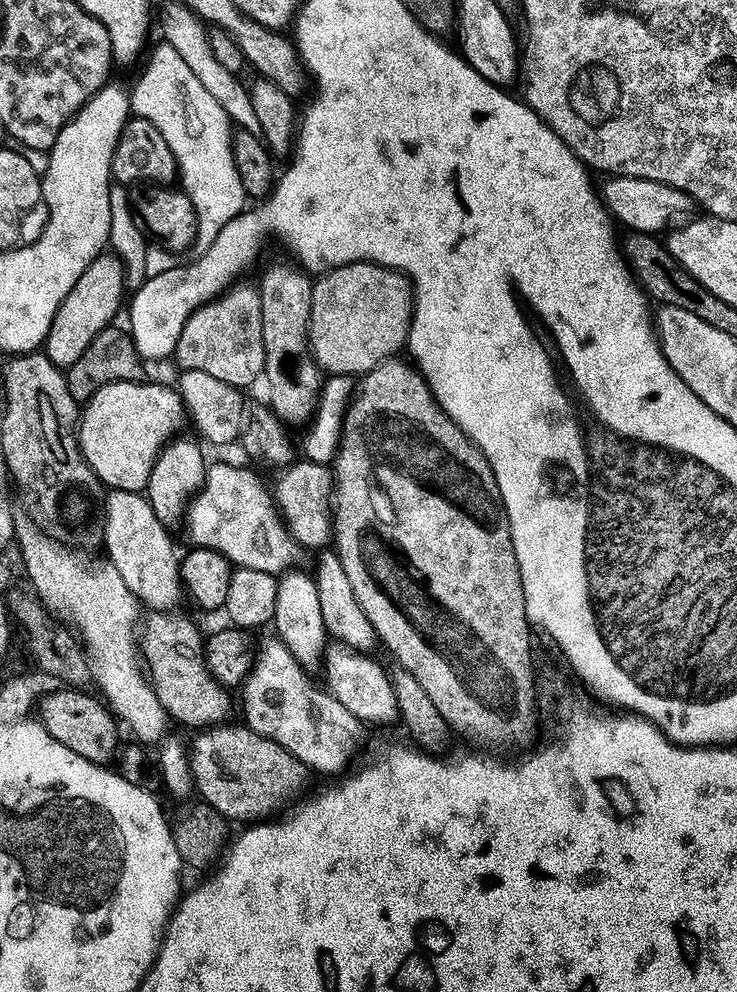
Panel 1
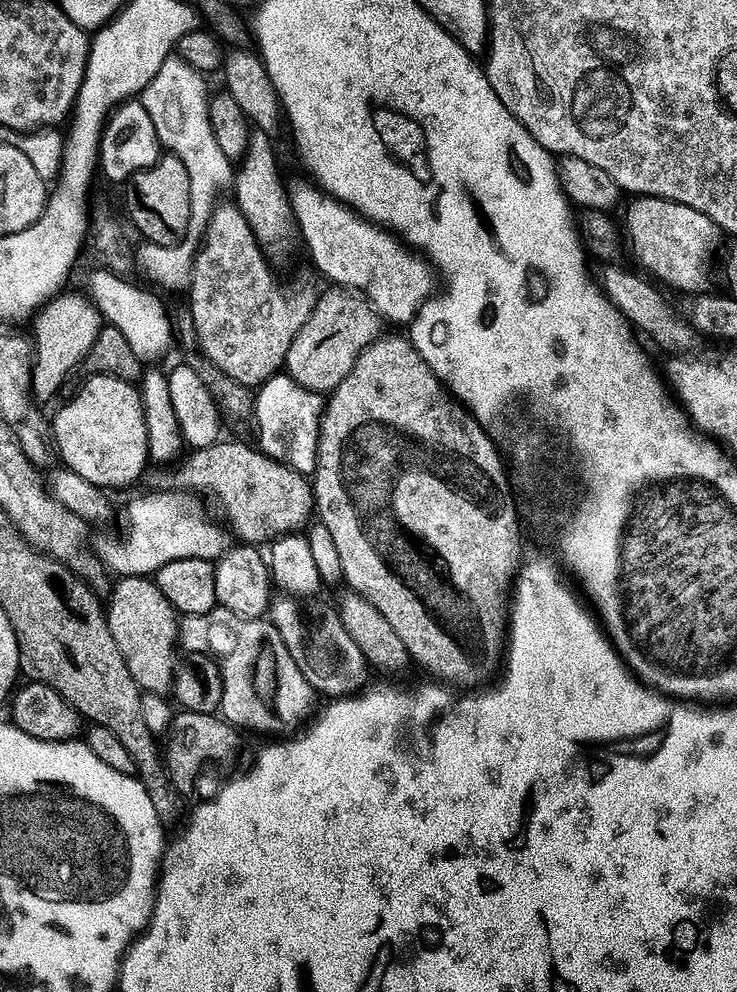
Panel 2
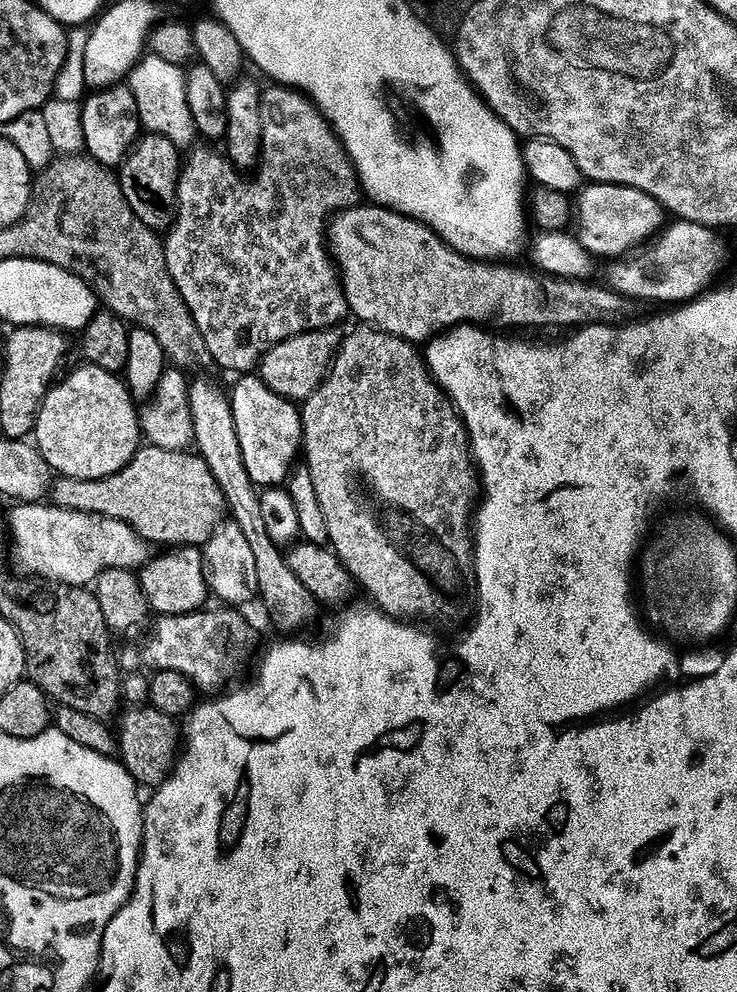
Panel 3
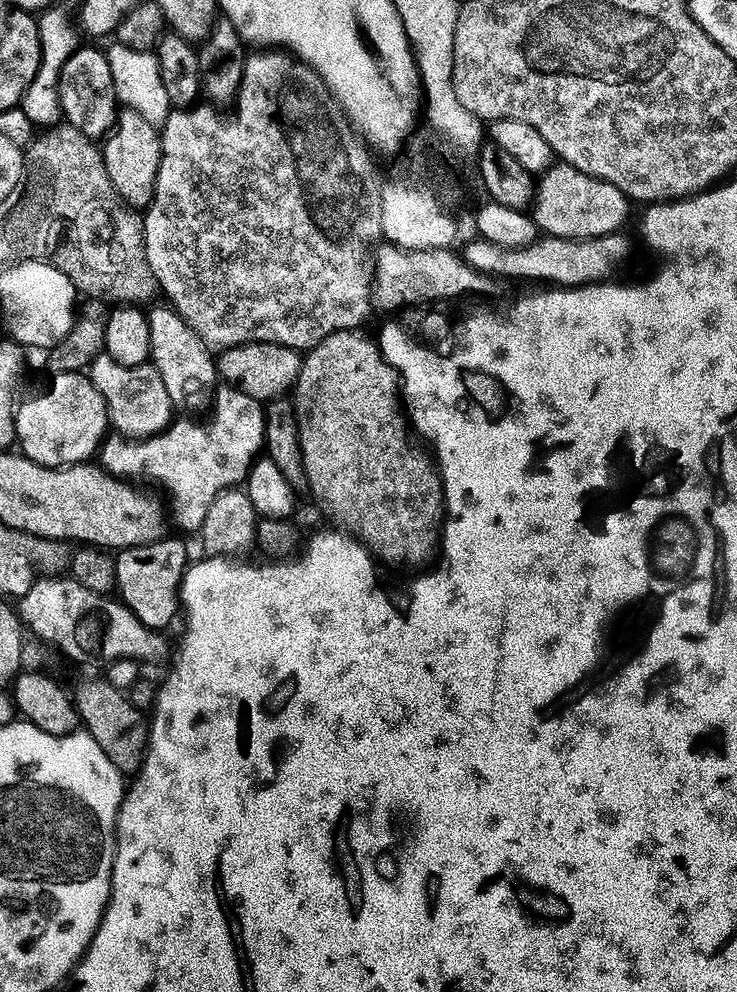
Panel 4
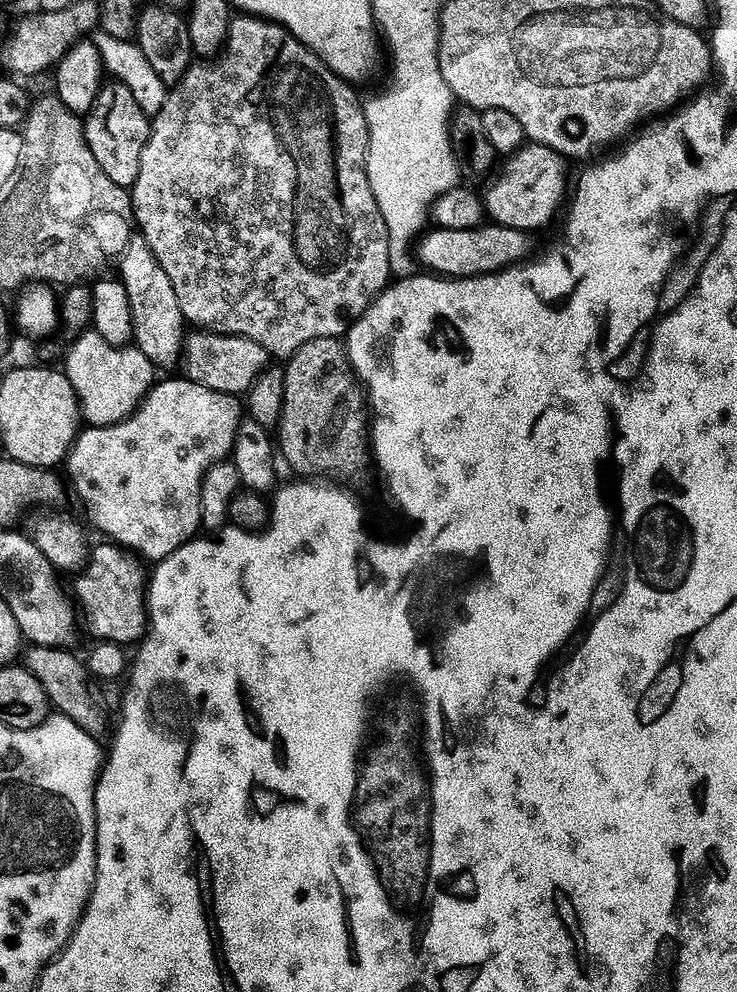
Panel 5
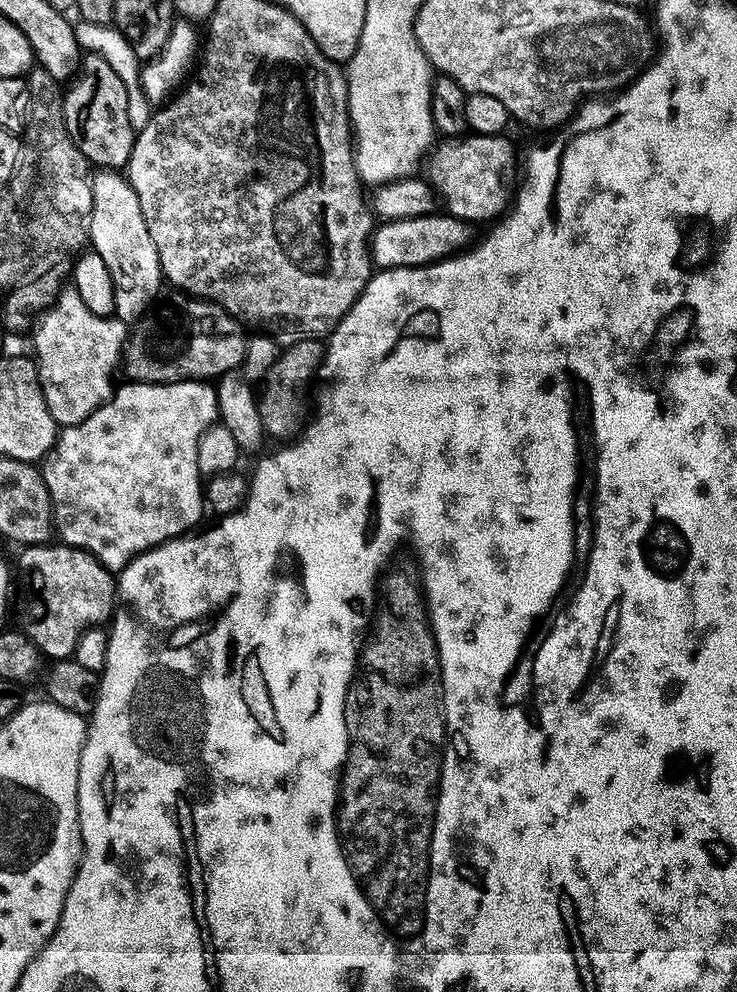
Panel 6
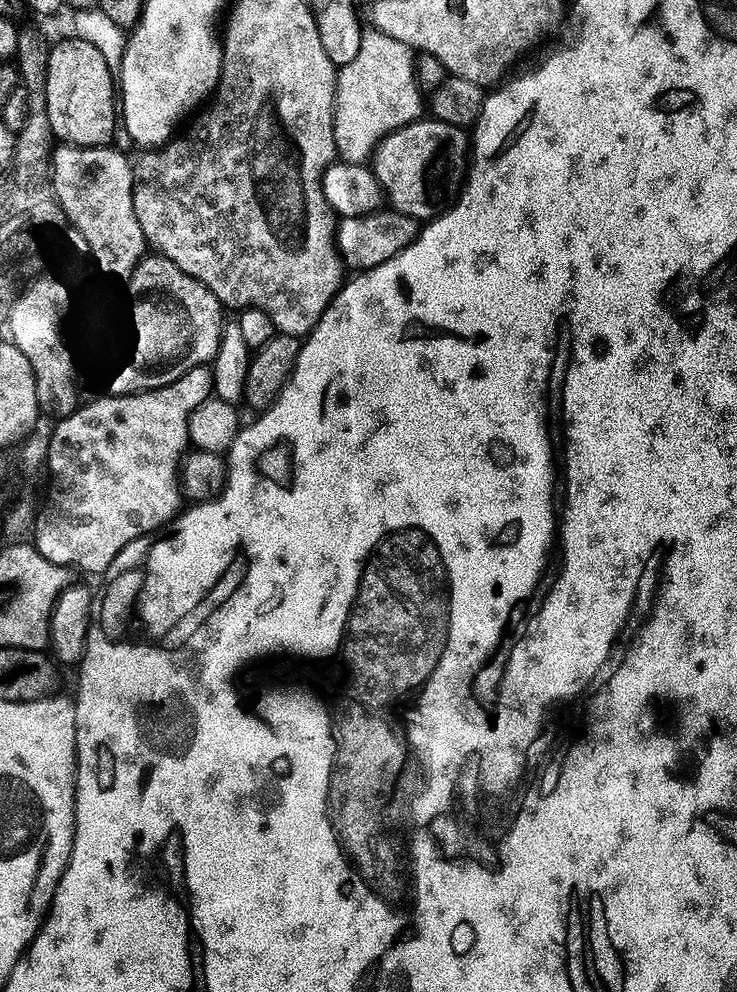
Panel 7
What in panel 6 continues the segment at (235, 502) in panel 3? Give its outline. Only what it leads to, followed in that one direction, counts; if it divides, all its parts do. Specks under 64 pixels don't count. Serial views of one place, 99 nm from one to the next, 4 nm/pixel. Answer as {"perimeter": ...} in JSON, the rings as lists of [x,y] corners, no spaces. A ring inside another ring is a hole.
{"perimeter":[[[97,171],[91,177],[90,183],[92,210],[86,217],[88,240],[91,251],[99,254],[102,262],[106,262],[106,270],[110,272],[110,278],[114,282],[116,307],[114,316],[125,322],[139,321],[157,299],[156,291],[159,290],[160,284],[162,285],[162,273],[158,262],[158,250],[154,250],[154,238],[150,238],[150,230],[146,230],[146,218],[142,218],[138,194],[134,194],[127,179],[119,171]]]}

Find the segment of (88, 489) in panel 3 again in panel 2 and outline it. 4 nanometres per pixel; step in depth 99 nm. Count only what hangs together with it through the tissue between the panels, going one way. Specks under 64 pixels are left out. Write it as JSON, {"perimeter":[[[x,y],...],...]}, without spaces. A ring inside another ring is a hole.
{"perimeter":[[[219,440],[210,447],[193,449],[176,465],[174,472],[175,487],[188,492],[206,490],[214,494],[228,520],[227,527],[233,537],[238,536],[243,543],[258,546],[277,536],[291,535],[303,531],[311,521],[315,511],[315,495],[311,481],[305,473],[294,471],[285,464],[278,463],[257,447],[244,442],[225,442]]]}

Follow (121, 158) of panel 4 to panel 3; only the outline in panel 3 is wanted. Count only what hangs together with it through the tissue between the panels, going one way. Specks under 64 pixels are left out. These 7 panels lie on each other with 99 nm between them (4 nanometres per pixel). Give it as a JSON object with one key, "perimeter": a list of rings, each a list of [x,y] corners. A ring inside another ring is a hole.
{"perimeter":[[[144,134],[136,140],[134,147],[124,157],[118,168],[120,189],[130,202],[130,210],[153,230],[167,229],[172,223],[176,202],[176,178],[182,163],[181,149],[170,138],[155,134]]]}

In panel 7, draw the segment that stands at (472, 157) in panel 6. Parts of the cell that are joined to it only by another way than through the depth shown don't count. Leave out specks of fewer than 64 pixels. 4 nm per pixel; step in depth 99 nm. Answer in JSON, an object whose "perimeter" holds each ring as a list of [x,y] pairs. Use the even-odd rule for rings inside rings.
{"perimeter":[[[421,118],[385,134],[370,157],[370,167],[381,186],[383,199],[392,203],[389,204],[391,211],[424,222],[434,212],[432,191],[436,188],[436,180],[443,176],[448,180],[456,175],[459,177],[465,171],[469,156],[470,136],[463,127],[435,118]]]}

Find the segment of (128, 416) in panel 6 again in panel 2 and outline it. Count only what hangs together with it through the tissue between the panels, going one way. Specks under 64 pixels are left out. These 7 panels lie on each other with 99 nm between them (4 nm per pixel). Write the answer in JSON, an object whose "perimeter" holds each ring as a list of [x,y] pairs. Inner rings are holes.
{"perimeter":[[[287,374],[272,376],[254,392],[254,432],[260,439],[258,448],[278,463],[305,474],[316,471],[320,445],[320,420],[324,417],[325,397],[314,390],[306,390]]]}

